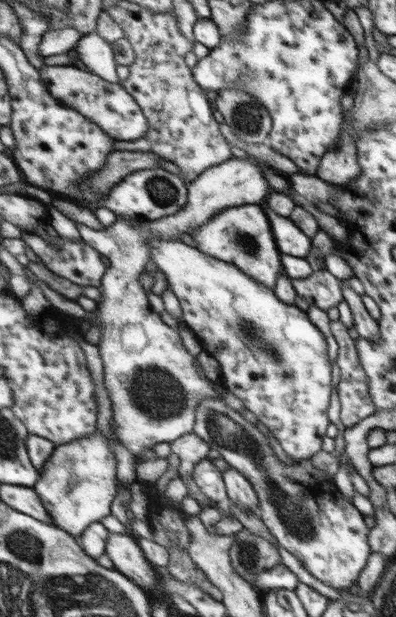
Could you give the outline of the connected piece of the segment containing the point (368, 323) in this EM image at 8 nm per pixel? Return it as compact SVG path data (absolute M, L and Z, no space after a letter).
M339 280L343 299L348 303L354 317L354 328L364 345L372 345L379 336L379 326L376 320L372 319L369 311L366 309L361 295L358 295L348 284L347 280Z

